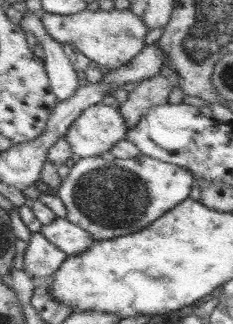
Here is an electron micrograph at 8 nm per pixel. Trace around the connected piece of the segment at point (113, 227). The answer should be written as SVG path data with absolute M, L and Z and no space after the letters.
M139 154L133 159L115 158L112 161L97 155L80 158L74 163L67 177L59 185L56 196L64 203L66 218L71 223L87 231L94 240L106 240L147 228L166 211L189 198L189 193L195 185L194 181L191 171L187 171L185 167L165 163L147 155Z

